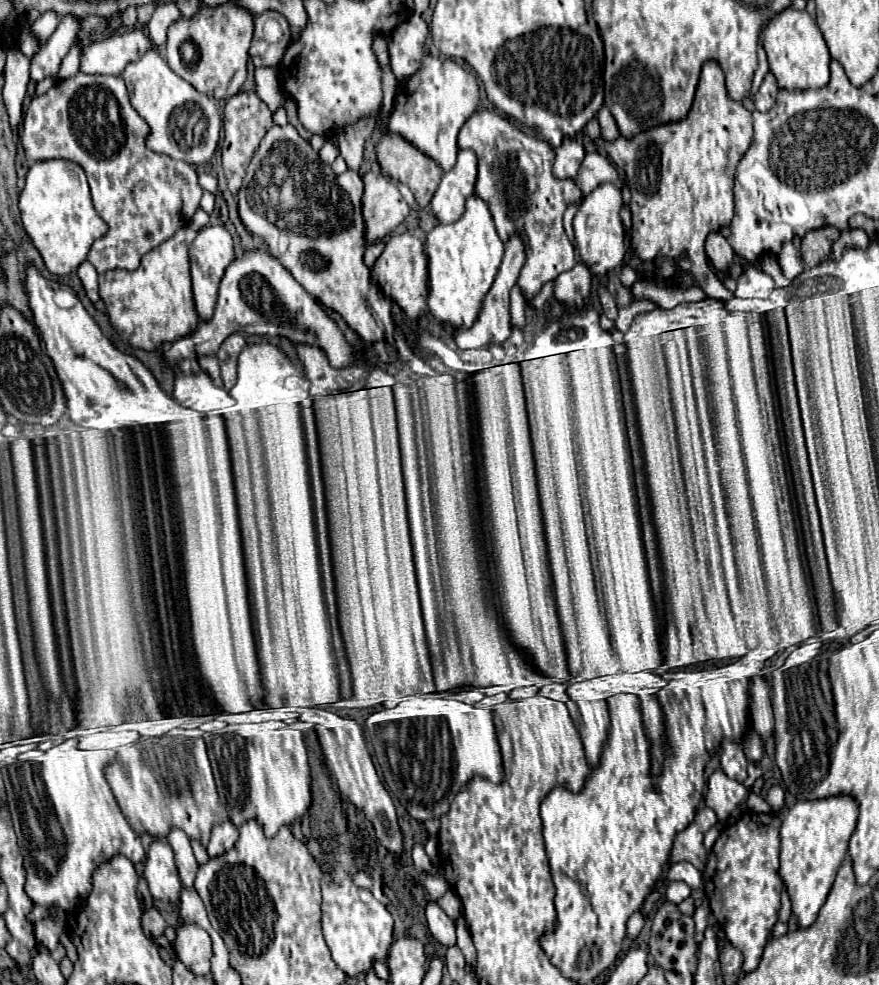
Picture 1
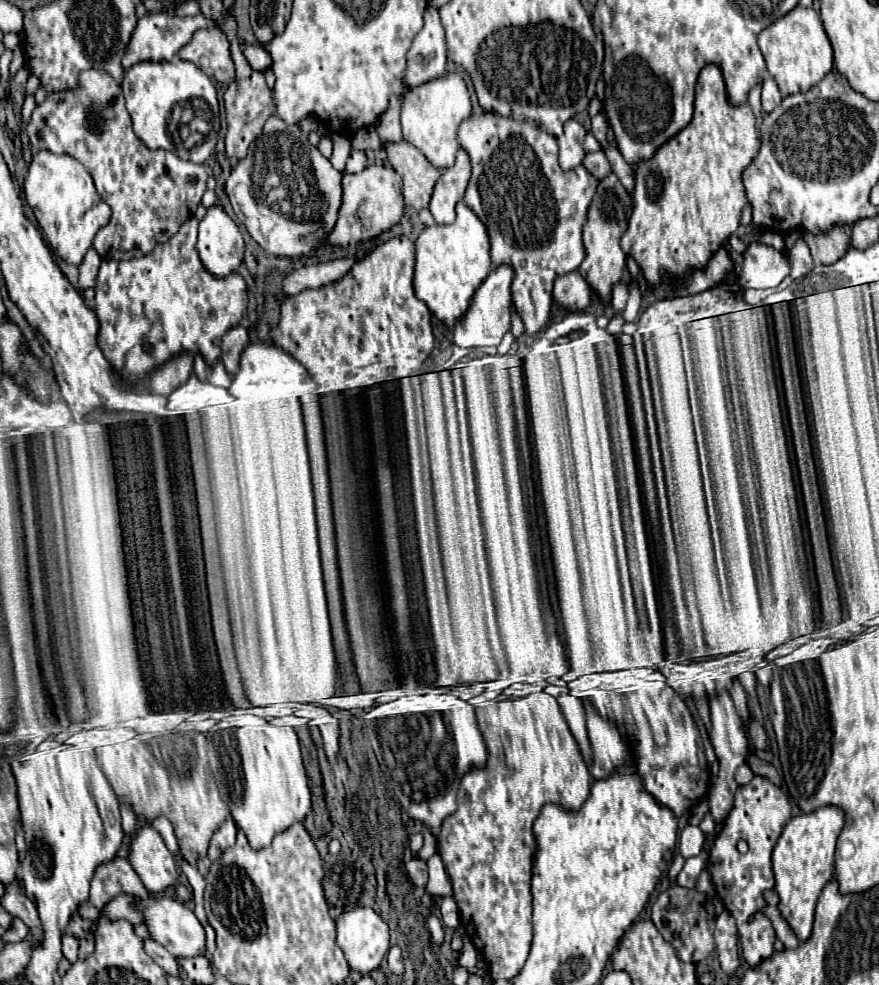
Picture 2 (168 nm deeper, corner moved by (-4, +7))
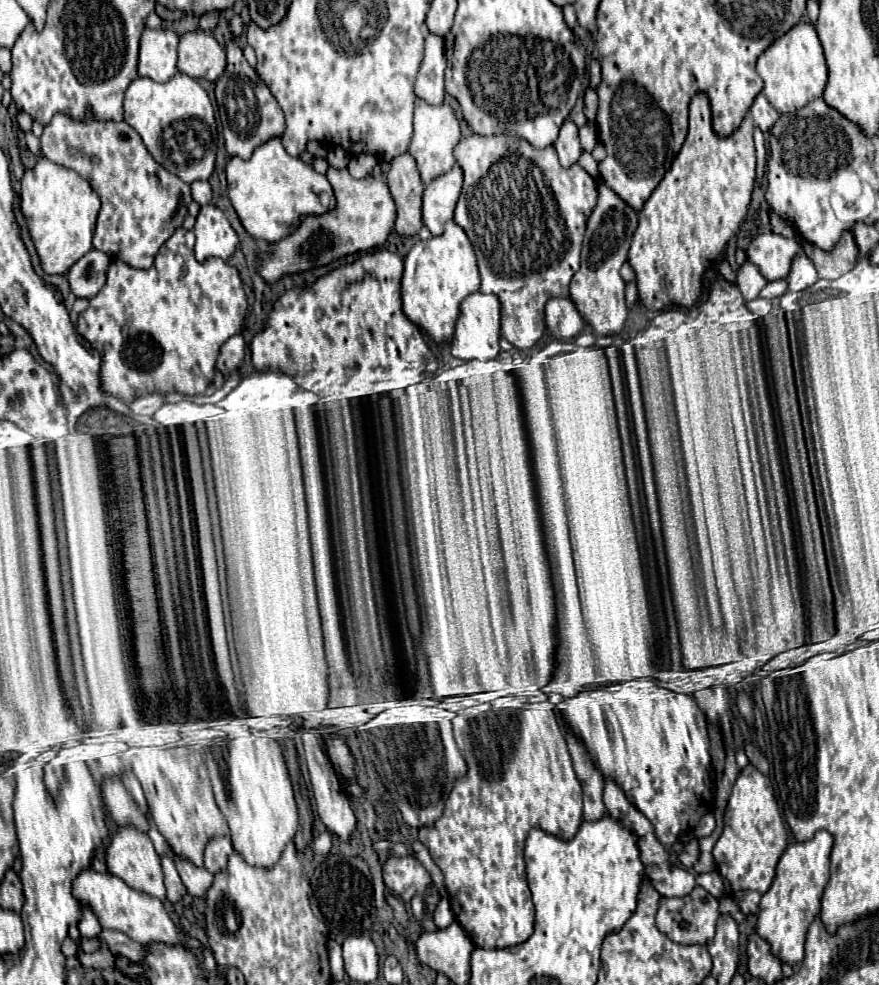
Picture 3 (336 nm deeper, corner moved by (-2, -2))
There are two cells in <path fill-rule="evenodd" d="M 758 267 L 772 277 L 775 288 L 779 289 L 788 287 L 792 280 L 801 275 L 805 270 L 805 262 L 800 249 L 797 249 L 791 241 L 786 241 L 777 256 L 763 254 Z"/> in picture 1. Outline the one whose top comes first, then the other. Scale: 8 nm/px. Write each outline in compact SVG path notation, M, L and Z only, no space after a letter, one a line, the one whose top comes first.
M791 241L782 244L777 259L784 277L788 280L795 280L805 270L805 262L802 259L800 249L797 249Z
M763 254L758 263L758 267L772 277L772 280L774 280L775 283L775 288L785 288L791 284L791 280L784 277L784 273L780 268L776 255Z

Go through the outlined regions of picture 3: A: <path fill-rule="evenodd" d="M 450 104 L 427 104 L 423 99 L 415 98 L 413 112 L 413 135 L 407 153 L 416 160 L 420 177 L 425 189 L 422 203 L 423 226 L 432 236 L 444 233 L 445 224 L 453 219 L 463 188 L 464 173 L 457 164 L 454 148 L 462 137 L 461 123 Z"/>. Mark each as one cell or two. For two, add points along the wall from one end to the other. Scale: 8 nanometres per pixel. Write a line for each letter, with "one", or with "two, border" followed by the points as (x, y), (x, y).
A: two, border (456, 164), (447, 172), (442, 173), (425, 185)

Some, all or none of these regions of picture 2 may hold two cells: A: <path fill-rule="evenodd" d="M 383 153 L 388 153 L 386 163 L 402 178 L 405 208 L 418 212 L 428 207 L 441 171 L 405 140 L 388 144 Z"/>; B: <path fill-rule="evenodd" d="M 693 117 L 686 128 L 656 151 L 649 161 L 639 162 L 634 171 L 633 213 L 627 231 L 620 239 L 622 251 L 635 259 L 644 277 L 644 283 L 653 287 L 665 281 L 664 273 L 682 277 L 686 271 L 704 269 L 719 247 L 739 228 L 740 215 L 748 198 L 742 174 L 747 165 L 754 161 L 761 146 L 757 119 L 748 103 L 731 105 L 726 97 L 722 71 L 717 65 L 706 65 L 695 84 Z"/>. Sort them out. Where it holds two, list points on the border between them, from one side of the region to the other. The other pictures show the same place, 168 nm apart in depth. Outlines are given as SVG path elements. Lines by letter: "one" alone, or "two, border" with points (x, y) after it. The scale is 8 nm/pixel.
A: one
B: one

